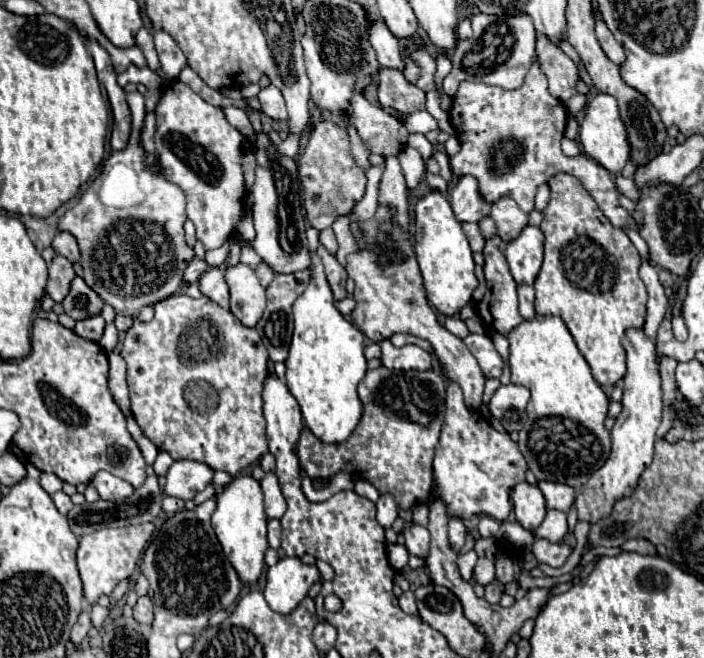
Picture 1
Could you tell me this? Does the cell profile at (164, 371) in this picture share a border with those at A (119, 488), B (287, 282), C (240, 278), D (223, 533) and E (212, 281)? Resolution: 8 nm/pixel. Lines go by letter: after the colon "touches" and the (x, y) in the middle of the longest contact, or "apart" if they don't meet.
A: apart
B: touches (263, 344)
C: touches (239, 321)
D: touches (240, 473)
E: touches (215, 302)

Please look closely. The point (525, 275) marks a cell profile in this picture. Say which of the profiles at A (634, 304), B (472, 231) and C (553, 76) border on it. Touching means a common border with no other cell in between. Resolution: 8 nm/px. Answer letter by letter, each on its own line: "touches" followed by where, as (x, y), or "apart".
A: touches (543, 254)
B: apart
C: apart

